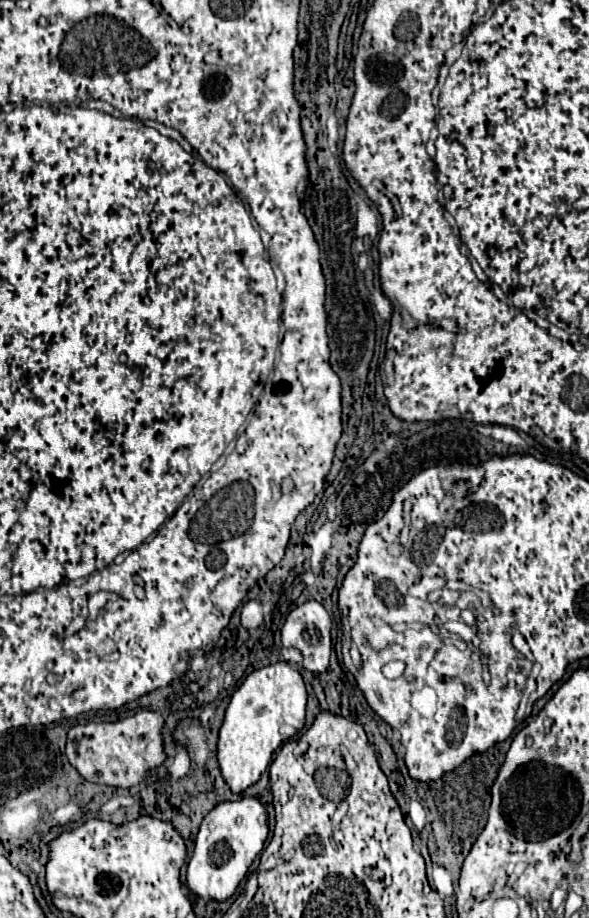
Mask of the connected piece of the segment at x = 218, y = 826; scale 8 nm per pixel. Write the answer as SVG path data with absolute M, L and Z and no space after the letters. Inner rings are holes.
M240 798L236 802L218 804L208 812L200 824L196 836L196 848L188 862L186 884L188 888L204 898L224 902L228 900L246 878L250 864L262 852L268 838L268 816L266 808L256 798Z

